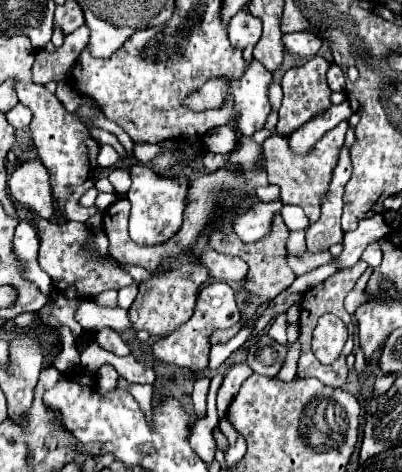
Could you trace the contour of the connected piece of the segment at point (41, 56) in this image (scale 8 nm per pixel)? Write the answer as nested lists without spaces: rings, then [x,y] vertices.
[[[83,24],[69,36],[65,36],[65,42],[61,48],[55,52],[47,50],[37,50],[35,62],[33,64],[33,80],[37,84],[47,84],[47,82],[61,82],[65,76],[69,76],[69,68],[73,68],[73,60],[81,54],[81,50],[89,42],[89,28]]]

